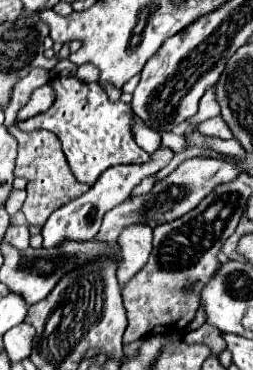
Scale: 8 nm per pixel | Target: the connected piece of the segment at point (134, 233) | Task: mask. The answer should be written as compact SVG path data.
M127 227L125 233L119 235L119 247L121 247L121 265L117 269L117 279L121 285L131 279L133 273L137 273L151 253L151 227Z

